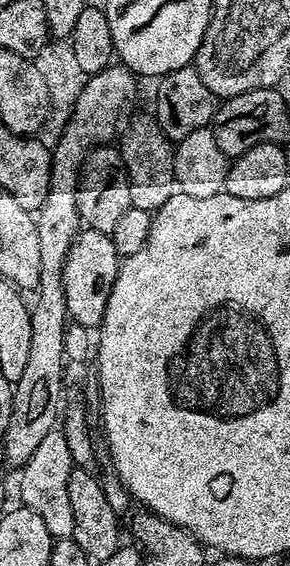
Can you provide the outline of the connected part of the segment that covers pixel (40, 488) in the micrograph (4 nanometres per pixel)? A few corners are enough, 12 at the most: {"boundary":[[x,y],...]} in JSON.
{"boundary":[[61,431],[44,435],[20,469],[21,504],[55,539],[74,535]]}

